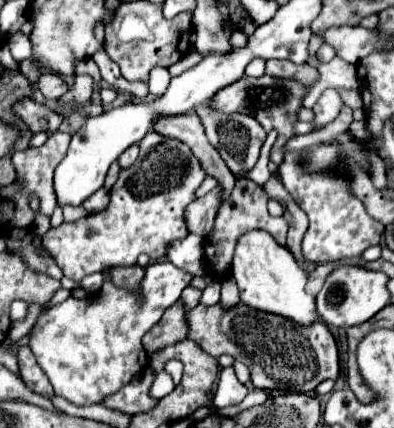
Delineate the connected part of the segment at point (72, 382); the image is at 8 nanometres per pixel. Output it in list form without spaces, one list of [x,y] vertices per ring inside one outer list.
[[[160,261],[148,265],[138,289],[118,289],[106,275],[100,293],[88,299],[66,299],[46,309],[30,331],[28,347],[48,375],[54,393],[74,405],[92,405],[126,385],[148,361],[142,337],[180,299],[190,279],[192,275],[180,271],[170,261]]]

